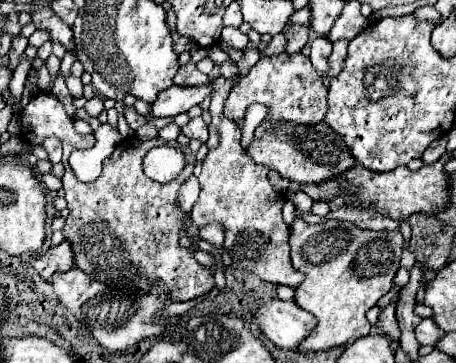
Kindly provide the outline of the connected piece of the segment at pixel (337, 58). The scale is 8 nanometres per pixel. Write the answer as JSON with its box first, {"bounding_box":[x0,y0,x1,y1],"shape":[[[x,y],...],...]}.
{"bounding_box":[325,40,349,82],"shape":[[[347,40],[335,42],[333,52],[331,52],[331,56],[329,56],[329,72],[327,72],[327,76],[325,76],[325,82],[331,80],[333,76],[337,76],[337,74],[341,72],[343,60],[345,60],[345,54],[347,54],[347,44],[349,44]]]}

